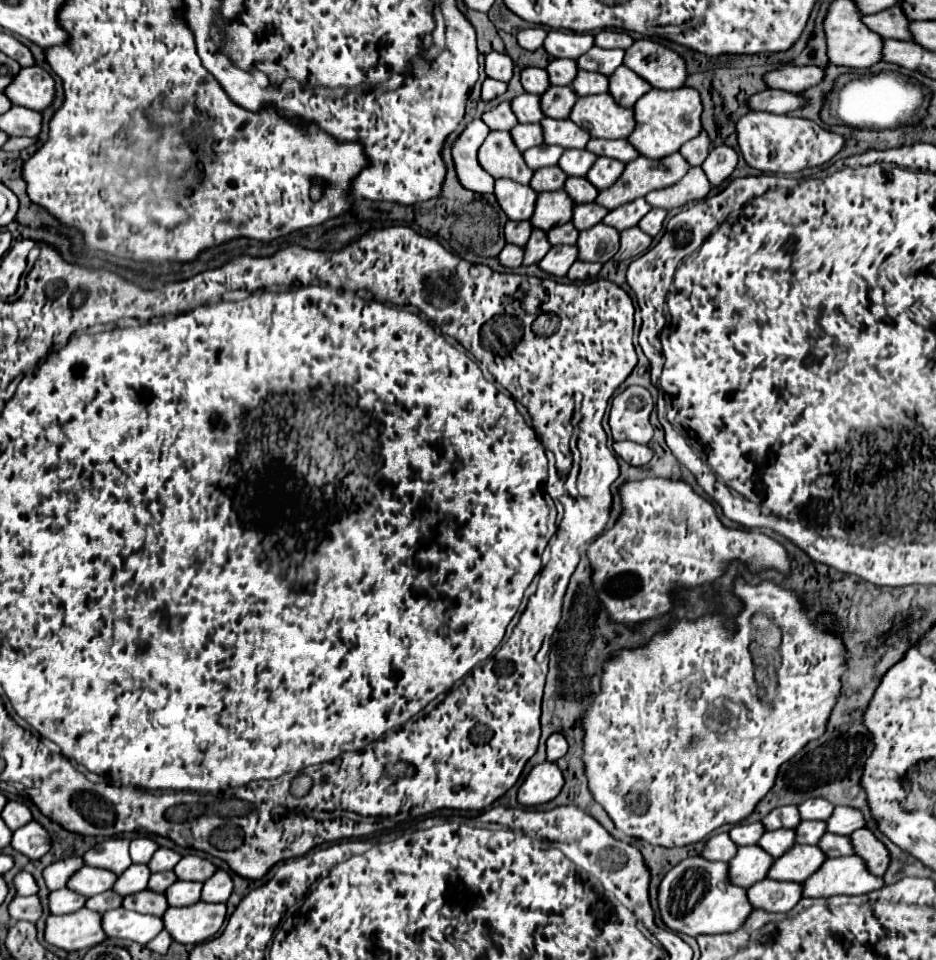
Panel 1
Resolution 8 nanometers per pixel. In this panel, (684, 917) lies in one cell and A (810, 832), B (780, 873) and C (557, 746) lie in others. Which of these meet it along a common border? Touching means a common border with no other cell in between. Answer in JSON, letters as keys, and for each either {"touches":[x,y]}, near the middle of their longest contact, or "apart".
{"A":"apart","B":"apart","C":"apart"}

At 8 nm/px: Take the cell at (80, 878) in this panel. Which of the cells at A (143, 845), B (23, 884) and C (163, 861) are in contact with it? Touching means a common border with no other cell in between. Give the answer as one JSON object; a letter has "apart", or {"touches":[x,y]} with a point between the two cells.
{"A":"apart","B":"apart","C":"apart"}

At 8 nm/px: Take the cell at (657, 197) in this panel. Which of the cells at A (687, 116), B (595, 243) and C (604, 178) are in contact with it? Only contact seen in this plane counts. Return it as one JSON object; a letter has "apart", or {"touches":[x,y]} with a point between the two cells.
{"A":"apart","B":"apart","C":"apart"}

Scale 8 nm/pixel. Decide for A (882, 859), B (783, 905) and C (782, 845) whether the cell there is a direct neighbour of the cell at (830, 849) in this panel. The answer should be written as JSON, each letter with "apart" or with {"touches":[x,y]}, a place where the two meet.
{"A":{"touches":[851,843]},"B":"apart","C":"apart"}

